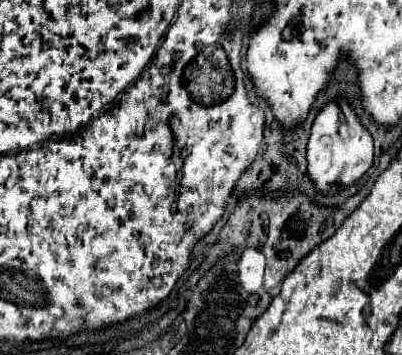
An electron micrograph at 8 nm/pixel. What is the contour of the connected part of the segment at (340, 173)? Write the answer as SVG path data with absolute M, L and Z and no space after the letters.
M345 99L327 103L313 121L311 137L307 143L307 175L321 195L329 193L331 185L351 187L373 165L373 139L359 123L357 115Z

